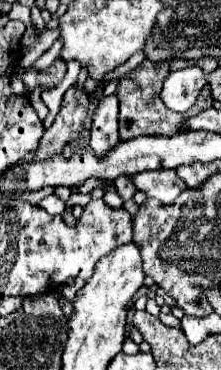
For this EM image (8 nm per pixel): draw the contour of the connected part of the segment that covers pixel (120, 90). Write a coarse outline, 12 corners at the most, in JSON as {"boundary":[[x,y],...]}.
{"boundary":[[143,61],[117,87],[119,139],[175,135],[189,113],[159,93],[167,63]]}

